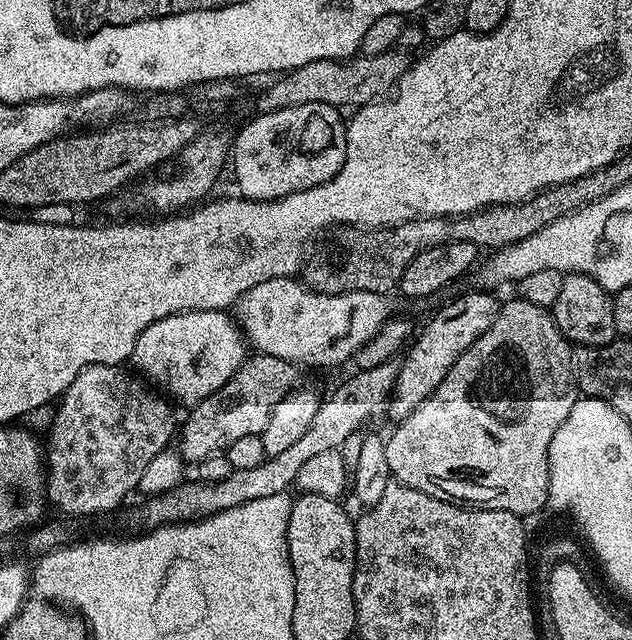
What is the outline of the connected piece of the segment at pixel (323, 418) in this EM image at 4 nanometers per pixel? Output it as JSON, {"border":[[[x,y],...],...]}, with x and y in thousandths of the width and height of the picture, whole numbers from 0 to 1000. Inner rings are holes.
{"border":[[[622,561],[601,567],[598,573],[584,577],[565,575],[559,589],[551,589],[521,620],[514,619],[506,633],[497,661],[472,686],[472,692],[453,698],[441,711],[424,714],[408,730],[389,733],[369,733],[361,747],[348,753],[324,756],[321,752],[305,750],[305,758],[286,755],[259,772],[236,775],[228,783],[223,795],[209,802],[209,814],[215,820],[228,820],[229,828],[247,827],[253,820],[282,820],[286,816],[318,814],[323,808],[335,808],[361,794],[377,792],[380,788],[400,784],[402,780],[426,778],[427,773],[456,770],[467,759],[472,736],[484,730],[486,720],[505,708],[540,702],[554,686],[554,680],[571,675],[576,663],[600,642],[616,631],[620,613],[630,592],[633,564]]]}

